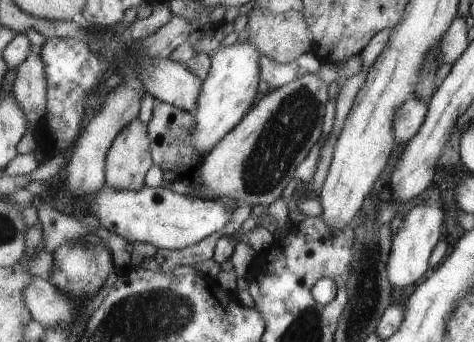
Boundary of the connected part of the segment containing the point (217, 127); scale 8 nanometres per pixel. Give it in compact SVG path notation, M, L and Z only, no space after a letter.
M250 40L235 42L212 55L209 77L204 79L203 91L199 95L199 107L195 111L195 129L191 133L191 145L197 153L209 153L219 141L239 125L260 98L259 81L262 80L262 59L259 47Z

